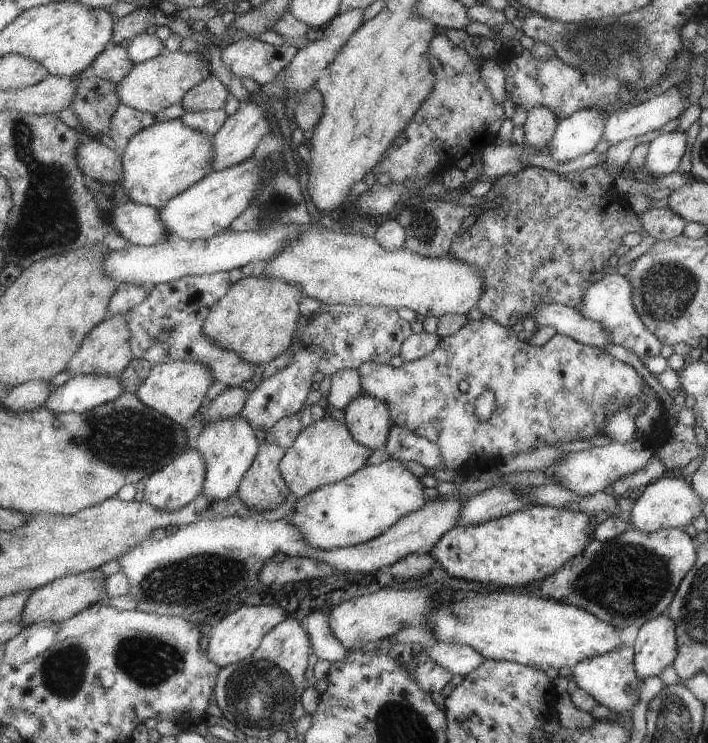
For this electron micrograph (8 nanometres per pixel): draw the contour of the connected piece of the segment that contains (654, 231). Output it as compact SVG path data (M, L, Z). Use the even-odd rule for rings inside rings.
M669 207L652 208L638 214L637 218L642 229L656 241L666 241L681 235L681 230L687 223Z

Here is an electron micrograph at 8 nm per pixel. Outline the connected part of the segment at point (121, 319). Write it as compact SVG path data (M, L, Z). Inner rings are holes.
M125 314L109 316L89 332L89 336L85 338L80 351L69 362L69 366L66 368L67 372L70 372L72 376L79 374L119 376L132 360L132 353L129 350L130 338L131 334L129 333L128 321L125 320Z

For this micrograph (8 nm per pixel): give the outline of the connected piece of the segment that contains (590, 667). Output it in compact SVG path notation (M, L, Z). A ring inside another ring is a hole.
M623 643L611 652L581 660L571 669L572 680L577 688L589 694L601 706L617 714L629 714L633 704L637 704L639 700L639 686L642 683L642 680L637 677L636 669L633 668L634 658L635 649Z

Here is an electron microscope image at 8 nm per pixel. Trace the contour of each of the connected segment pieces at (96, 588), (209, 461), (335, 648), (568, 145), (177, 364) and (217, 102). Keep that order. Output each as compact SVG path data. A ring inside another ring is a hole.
M100 568L91 569L54 580L45 586L39 587L29 596L25 610L22 612L22 620L27 627L35 623L65 622L78 612L91 608L93 604L100 603L103 596L107 596L105 579L107 576L101 572Z
M235 415L221 420L209 420L202 423L202 430L192 440L192 446L201 452L201 458L205 460L205 474L201 495L213 499L223 500L236 494L240 480L245 471L252 466L259 450L259 441L256 439L252 426L243 416Z
M324 604L309 616L305 616L305 628L309 632L309 640L313 644L313 652L319 660L327 660L329 663L344 661L350 651L345 650L341 643L334 638L327 626L326 614L331 612L331 606Z
M583 108L561 119L548 142L548 156L561 164L591 152L603 134L607 117L597 108Z
M175 360L156 363L150 368L147 377L139 384L135 396L153 410L168 417L173 422L183 424L192 418L204 402L207 388L213 384L209 368L193 360Z
M213 75L201 80L180 100L184 112L207 111L223 108L229 91L225 83L219 82Z

